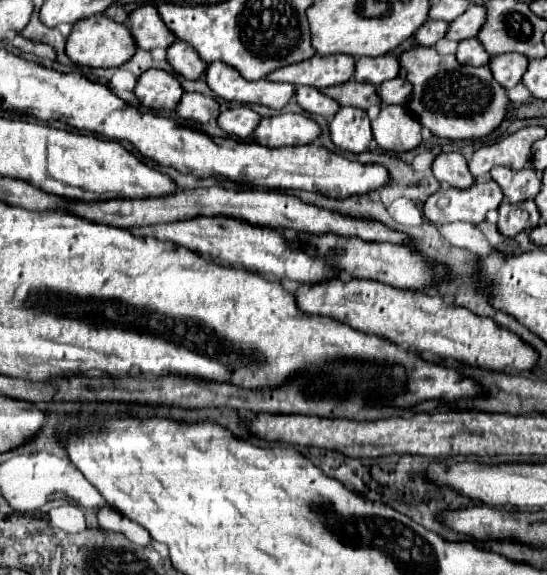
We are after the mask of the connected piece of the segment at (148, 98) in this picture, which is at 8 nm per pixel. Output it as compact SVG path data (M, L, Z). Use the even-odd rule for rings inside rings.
M148 69L146 73L140 75L134 93L142 107L160 111L160 109L176 109L184 89L172 73Z

